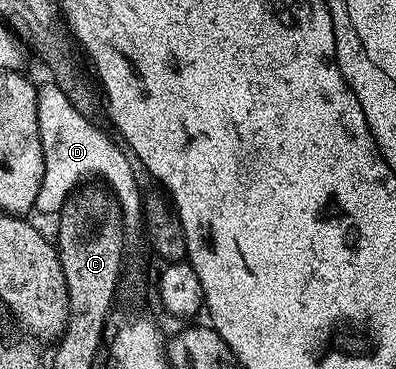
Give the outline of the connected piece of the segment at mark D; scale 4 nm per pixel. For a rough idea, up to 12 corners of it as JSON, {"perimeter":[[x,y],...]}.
{"perimeter":[[56,83],[38,88],[45,166],[33,209],[60,214],[65,189],[100,179],[126,230],[142,224],[130,154]]}

